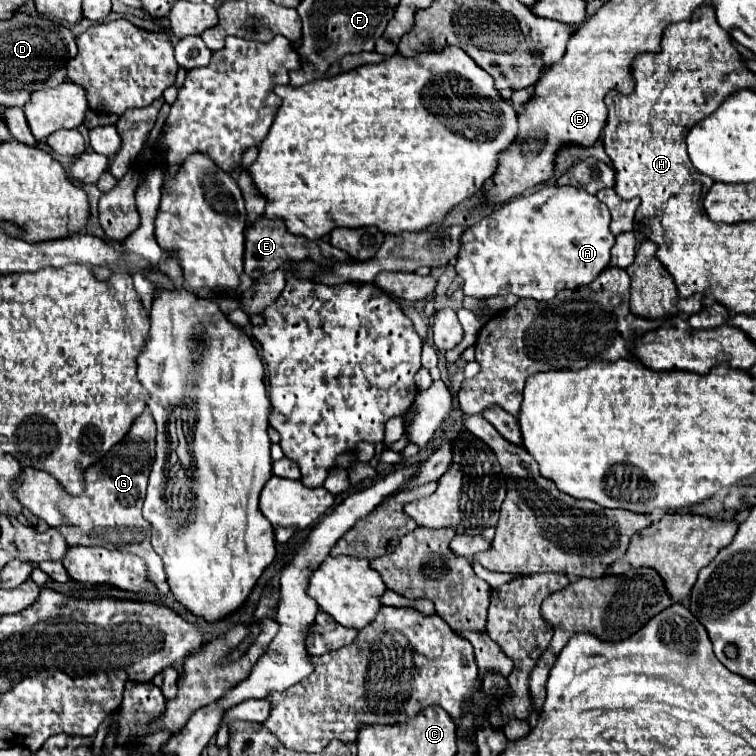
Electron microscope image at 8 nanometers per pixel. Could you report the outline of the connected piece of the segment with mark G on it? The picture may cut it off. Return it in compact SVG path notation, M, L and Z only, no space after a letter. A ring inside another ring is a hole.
M142 413L132 423L124 441L112 447L108 459L92 465L86 471L86 491L80 497L72 497L48 477L48 473L24 467L18 475L18 489L14 491L16 499L24 509L28 509L38 519L44 519L50 527L58 529L68 537L68 545L102 545L106 549L128 549L130 553L142 557L148 563L150 579L160 585L166 581L164 563L160 555L150 545L150 525L140 513L144 501L146 483L152 467L152 457L156 451L156 423L150 413ZM76 527L76 529L70 529Z

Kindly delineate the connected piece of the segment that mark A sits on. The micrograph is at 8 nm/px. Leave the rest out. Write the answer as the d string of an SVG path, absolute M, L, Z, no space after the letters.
M544 185L540 191L520 195L462 235L462 251L456 259L456 273L464 279L464 293L474 299L488 299L498 295L530 297L534 301L550 301L562 289L576 289L592 283L610 263L610 249L614 235L608 229L610 211L598 197L574 189Z

